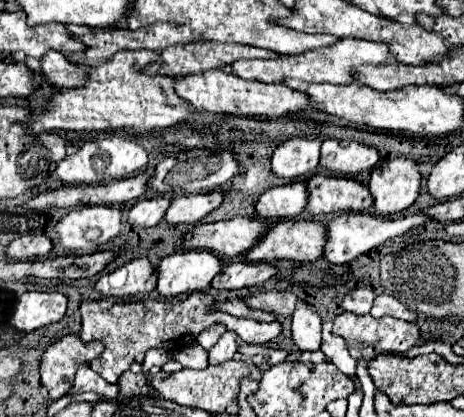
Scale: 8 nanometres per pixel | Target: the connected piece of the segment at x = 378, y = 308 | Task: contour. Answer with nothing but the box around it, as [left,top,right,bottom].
[371,295,415,321]

